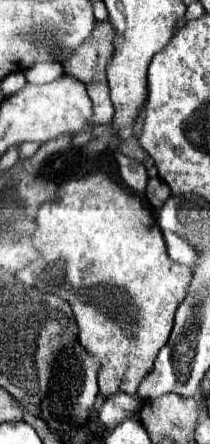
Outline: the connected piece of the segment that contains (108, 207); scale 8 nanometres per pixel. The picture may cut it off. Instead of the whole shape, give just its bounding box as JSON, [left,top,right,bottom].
[16,173,194,395]

